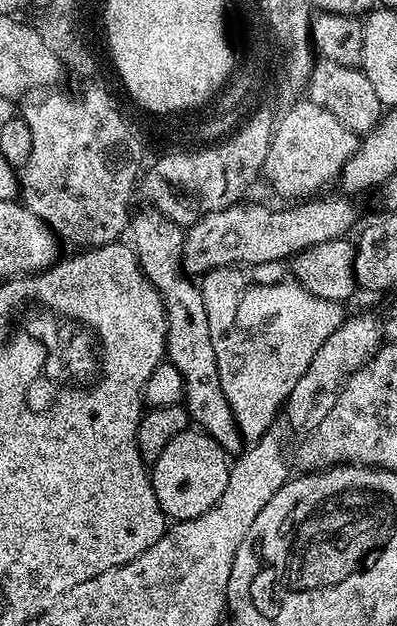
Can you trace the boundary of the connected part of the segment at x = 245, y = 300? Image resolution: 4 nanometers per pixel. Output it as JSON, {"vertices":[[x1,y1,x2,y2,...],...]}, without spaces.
{"vertices":[[269,261,259,265,227,265,225,269,209,270,201,278,200,288,204,299,204,311,208,311,208,331,212,335,212,347,216,351,216,363,220,371,220,383,228,395,236,397,238,430,247,442,259,440,271,432,278,408,289,402,300,375,308,371,308,363,320,351,324,339,336,331,344,320,343,302,320,299,312,295,294,277,293,268,281,261]]}

